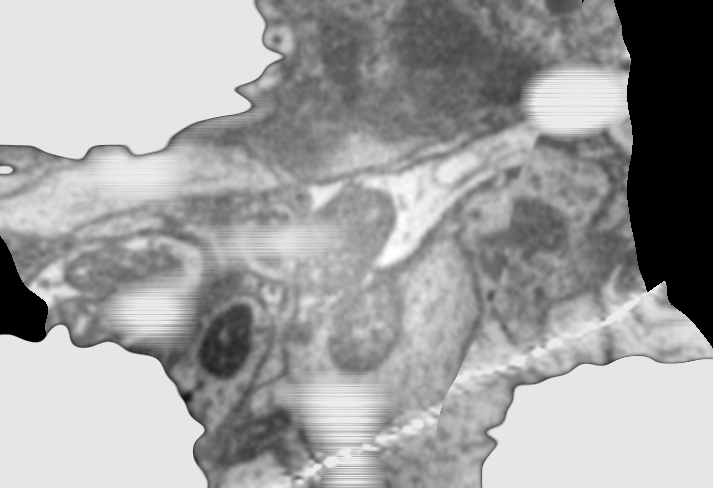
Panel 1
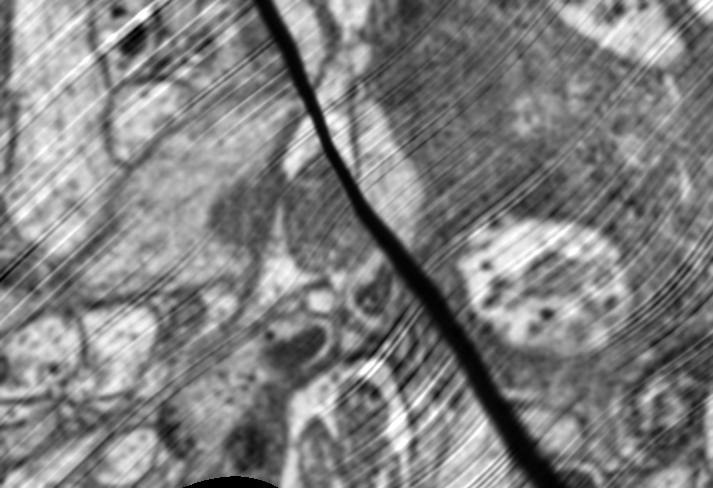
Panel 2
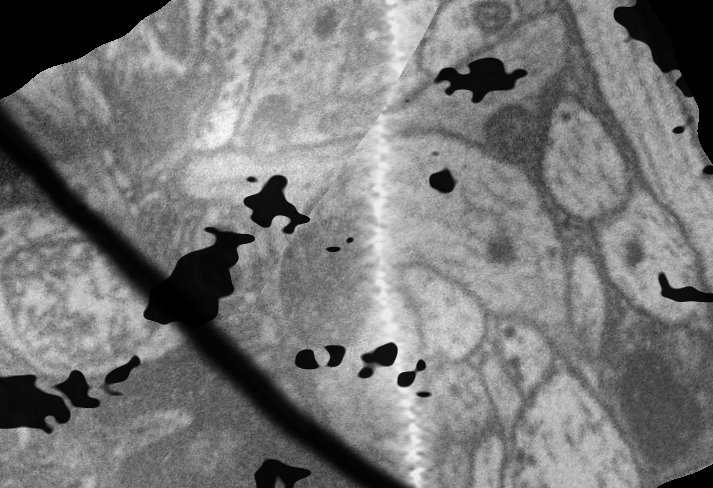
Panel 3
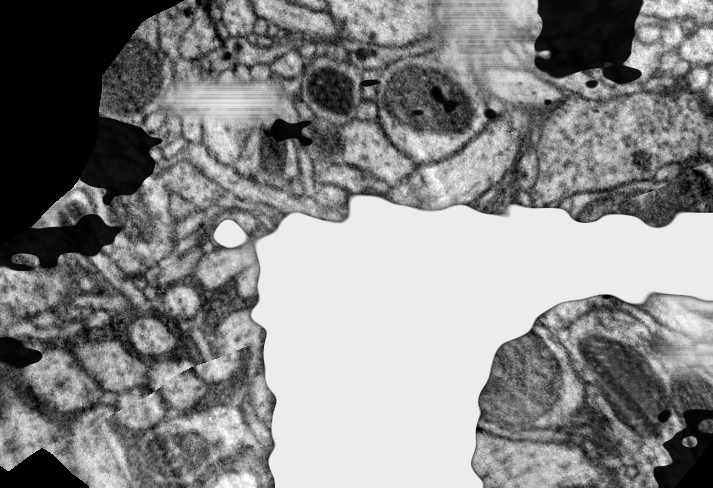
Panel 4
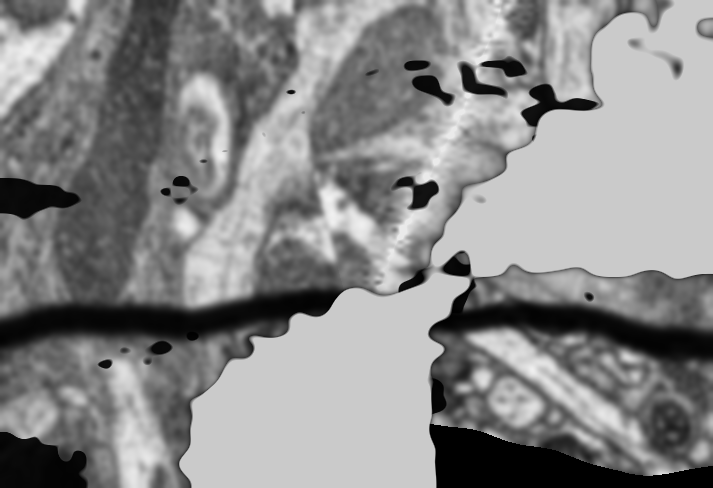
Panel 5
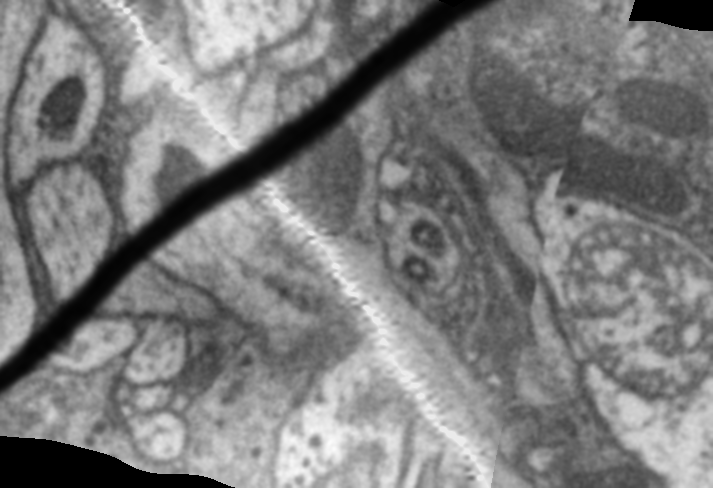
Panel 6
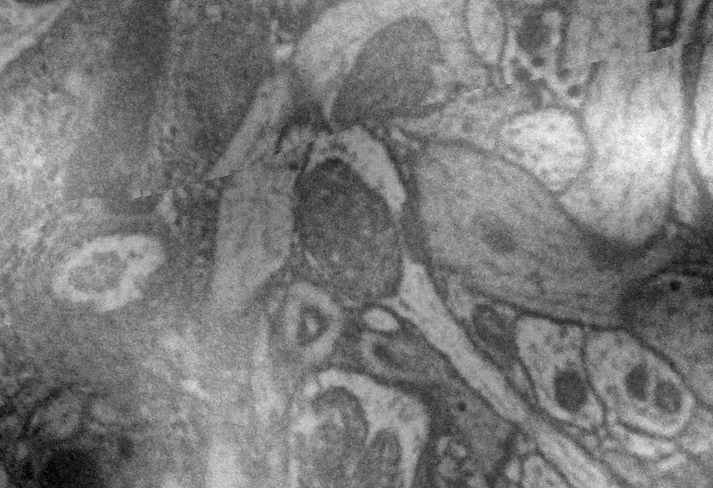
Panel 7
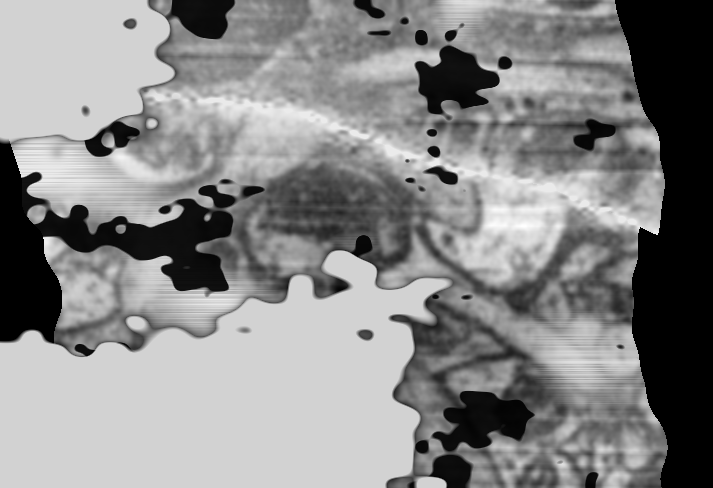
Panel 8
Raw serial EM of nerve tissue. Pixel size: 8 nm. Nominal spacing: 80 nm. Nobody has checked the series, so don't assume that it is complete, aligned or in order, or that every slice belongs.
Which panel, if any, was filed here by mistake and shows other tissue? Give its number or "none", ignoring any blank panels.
4

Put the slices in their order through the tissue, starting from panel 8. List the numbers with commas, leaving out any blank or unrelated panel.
8, 5, 7, 2, 1, 3, 6

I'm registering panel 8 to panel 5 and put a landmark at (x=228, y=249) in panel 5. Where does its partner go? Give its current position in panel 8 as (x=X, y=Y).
(x=259, y=153)

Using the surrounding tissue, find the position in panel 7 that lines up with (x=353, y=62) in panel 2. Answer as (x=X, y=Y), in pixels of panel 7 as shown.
(x=285, y=55)

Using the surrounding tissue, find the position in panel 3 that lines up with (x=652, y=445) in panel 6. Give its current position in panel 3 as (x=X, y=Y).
(x=4, y=210)

